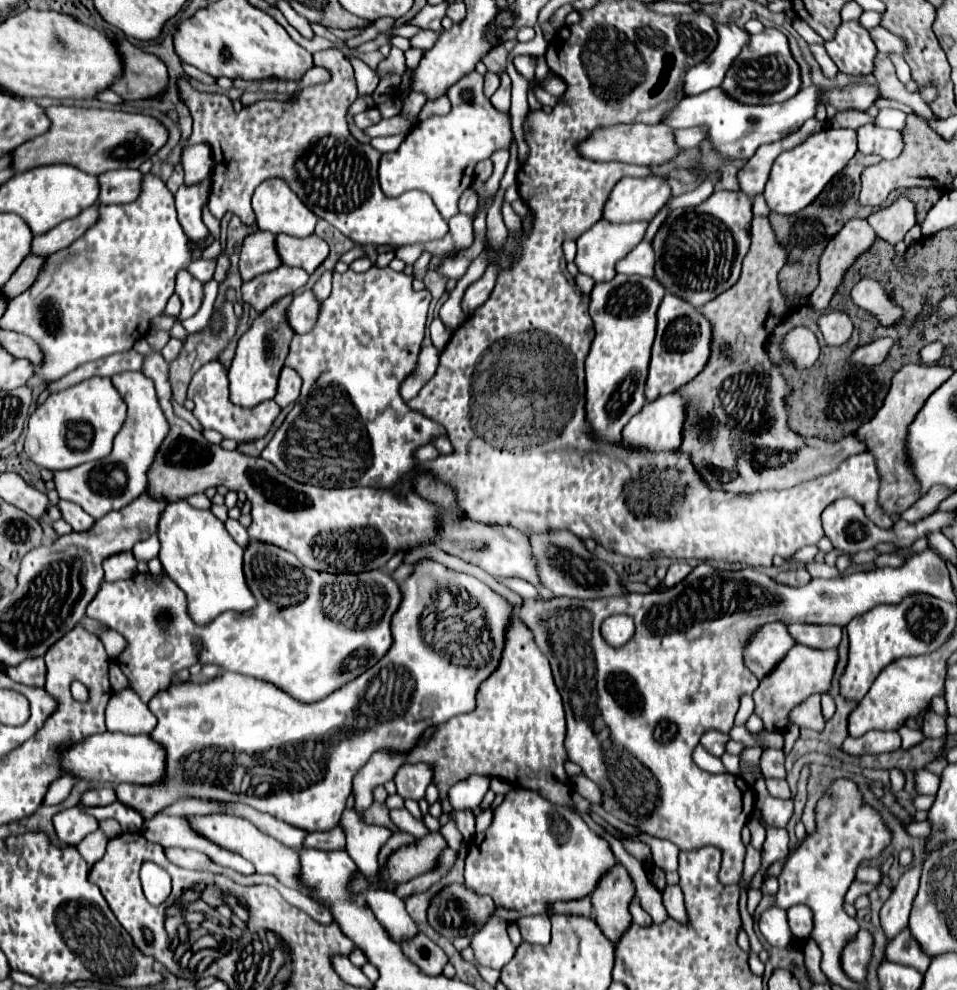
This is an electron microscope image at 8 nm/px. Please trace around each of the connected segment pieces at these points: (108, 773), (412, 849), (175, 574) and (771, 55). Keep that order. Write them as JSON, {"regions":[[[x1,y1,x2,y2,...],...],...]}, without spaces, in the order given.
{"regions":[[[105,732,85,738,83,742,63,750,61,764,65,772,77,774,81,780,95,782,129,782,139,786,153,786,165,780,165,758,167,752,149,736,131,736,121,732]],[[433,832,427,834,425,838,419,838,415,844,397,850,389,858,387,866,381,868,381,878,385,882,385,888,393,890,395,884,407,882,413,876,431,870,445,846,447,846,445,838,439,832]],[[177,500,165,508,159,520,159,540,161,540,161,552,159,560,163,564,163,570,169,578,185,592,187,596,187,612,197,624,209,624,219,614,233,610,233,612,249,612,257,604,243,574,243,550,235,544,235,540,229,536,225,526,209,512,209,510,197,510,189,506,185,500]],[[767,28,757,36,751,36,749,42,743,46,741,54,729,66,725,80,721,82,721,90,735,98,741,104,763,106,763,104,777,104,789,100,799,90,799,66,789,52,787,38,777,28]]]}

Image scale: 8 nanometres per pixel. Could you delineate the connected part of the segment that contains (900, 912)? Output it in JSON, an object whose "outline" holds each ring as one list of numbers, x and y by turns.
{"outline":[[923,862,911,866,903,876,899,878,897,886,893,888,891,898,885,902,881,910,881,926,887,934,887,938,893,938,903,930,909,922,909,914,913,908,913,898,917,896,919,890,919,878,921,878]]}

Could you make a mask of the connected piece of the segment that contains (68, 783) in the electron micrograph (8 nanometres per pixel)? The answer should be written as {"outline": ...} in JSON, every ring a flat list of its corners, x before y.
{"outline":[[65,774,59,780,55,780,53,786,49,786,49,792,47,792,43,804,45,806,53,806,53,804,63,802,69,796,71,788,75,786,75,782,77,782,77,778,73,778,73,774]]}

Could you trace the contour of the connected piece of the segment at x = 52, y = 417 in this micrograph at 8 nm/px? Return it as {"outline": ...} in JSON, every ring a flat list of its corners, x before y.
{"outline":[[89,378,67,390,51,394,31,416,25,436,27,456,47,470,69,470,85,462,105,458,113,438,123,426,127,406,109,378]]}

